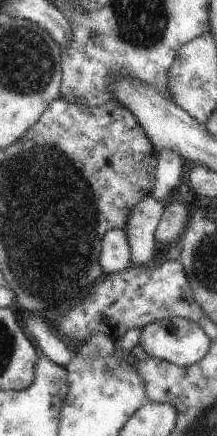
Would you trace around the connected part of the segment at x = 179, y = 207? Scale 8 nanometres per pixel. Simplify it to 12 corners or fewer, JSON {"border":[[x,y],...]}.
{"border":[[168,201],[155,230],[155,241],[173,245],[184,232],[189,212]]}

